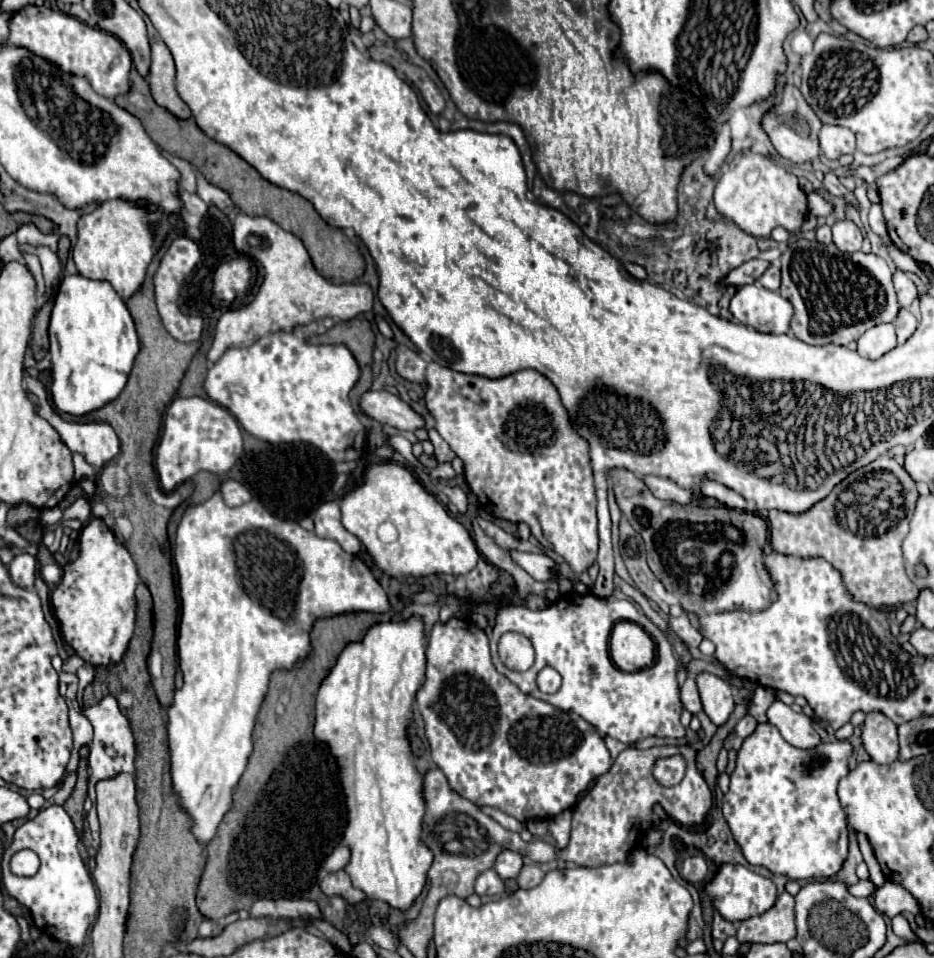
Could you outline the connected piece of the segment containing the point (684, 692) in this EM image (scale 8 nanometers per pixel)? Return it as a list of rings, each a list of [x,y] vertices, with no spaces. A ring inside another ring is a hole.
[[[689,676],[685,684],[681,686],[681,702],[683,702],[683,708],[689,710],[691,714],[701,710],[701,700],[699,700],[699,692],[697,692],[697,684],[693,676]]]

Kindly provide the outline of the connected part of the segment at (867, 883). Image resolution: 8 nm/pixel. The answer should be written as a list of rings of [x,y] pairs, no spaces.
[[[859,880],[857,884],[851,884],[849,888],[849,894],[853,894],[853,896],[859,896],[859,898],[869,898],[869,896],[873,896],[875,894],[875,886],[873,886],[873,882],[871,880]]]

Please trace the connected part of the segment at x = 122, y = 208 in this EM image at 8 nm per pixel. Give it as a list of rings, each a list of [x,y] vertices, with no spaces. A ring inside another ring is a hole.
[[[107,200],[93,212],[83,214],[77,222],[77,242],[73,246],[73,262],[77,272],[89,280],[107,280],[121,300],[131,298],[143,284],[147,266],[153,260],[153,232],[151,226],[159,224],[161,210],[145,202]]]

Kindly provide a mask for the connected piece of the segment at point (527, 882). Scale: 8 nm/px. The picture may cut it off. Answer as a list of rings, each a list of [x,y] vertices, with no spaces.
[[[525,864],[517,876],[519,888],[535,888],[545,878],[545,872],[537,864]]]

